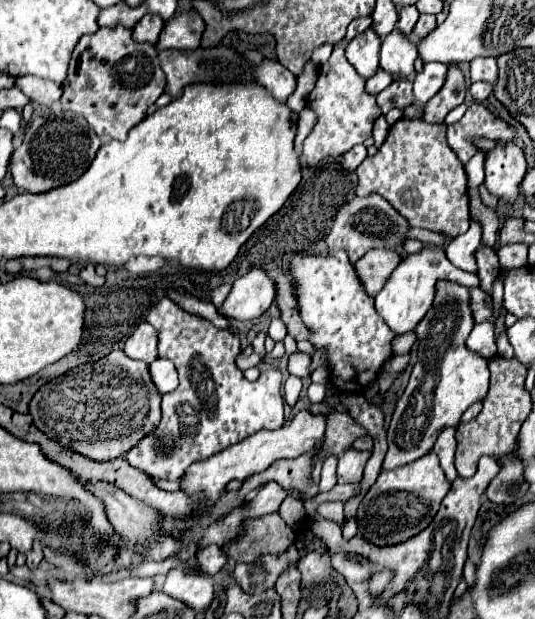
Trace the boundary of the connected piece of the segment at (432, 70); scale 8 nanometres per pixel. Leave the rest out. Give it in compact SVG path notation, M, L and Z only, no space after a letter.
M426 62L422 72L414 78L414 106L404 110L404 116L408 118L420 118L422 106L440 90L440 84L444 84L444 76L448 72L446 64L440 62Z

